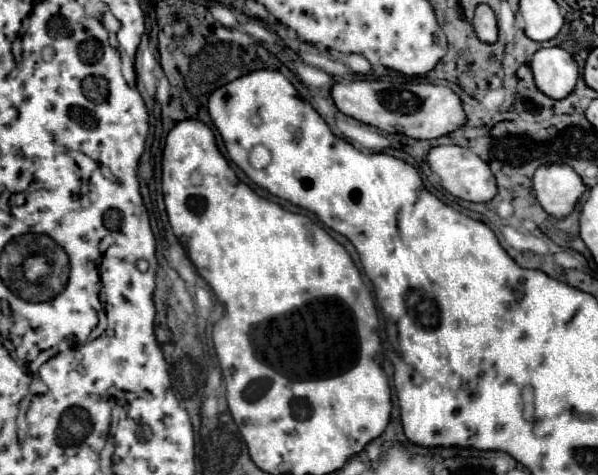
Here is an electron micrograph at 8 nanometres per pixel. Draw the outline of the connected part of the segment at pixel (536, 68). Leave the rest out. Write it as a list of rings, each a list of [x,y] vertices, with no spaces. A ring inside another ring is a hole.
[[[562,47],[536,51],[530,67],[538,89],[552,99],[564,99],[578,81],[578,65]]]

